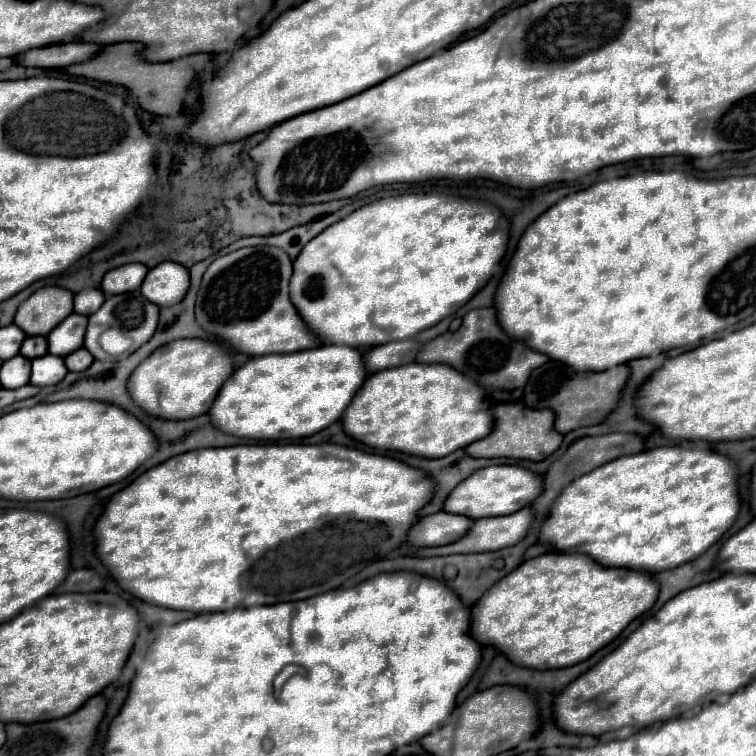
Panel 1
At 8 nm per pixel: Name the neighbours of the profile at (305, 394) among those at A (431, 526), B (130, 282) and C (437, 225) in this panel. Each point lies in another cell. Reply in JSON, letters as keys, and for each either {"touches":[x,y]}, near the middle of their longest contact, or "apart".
{"A":"apart","B":"apart","C":{"touches":[340,344]}}

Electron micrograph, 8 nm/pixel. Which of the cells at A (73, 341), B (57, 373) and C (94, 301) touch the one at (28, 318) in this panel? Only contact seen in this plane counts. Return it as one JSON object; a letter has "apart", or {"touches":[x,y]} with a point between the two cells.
{"A":{"touches":[59,323]},"B":"apart","C":{"touches":[73,302]}}

